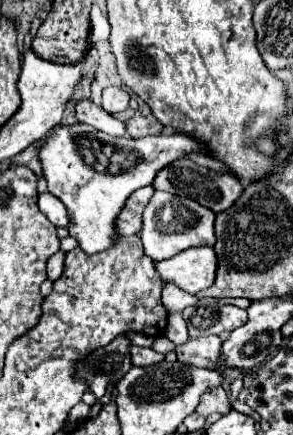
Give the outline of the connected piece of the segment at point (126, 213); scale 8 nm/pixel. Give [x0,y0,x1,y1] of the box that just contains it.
[117,187,153,235]

